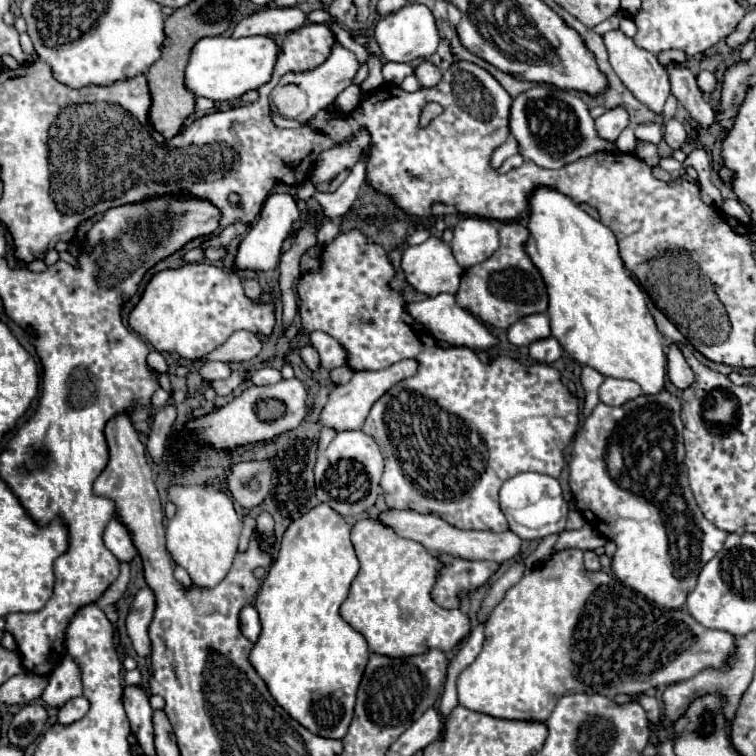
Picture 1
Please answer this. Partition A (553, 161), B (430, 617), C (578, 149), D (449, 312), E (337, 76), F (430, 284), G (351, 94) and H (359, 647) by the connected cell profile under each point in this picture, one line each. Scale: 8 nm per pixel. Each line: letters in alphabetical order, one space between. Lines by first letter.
A C
B
D
E
F
G
H

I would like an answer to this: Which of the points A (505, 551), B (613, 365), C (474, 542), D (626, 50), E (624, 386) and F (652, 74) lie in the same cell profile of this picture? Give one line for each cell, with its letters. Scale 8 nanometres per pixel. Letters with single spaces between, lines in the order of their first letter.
A C
B
D F
E

